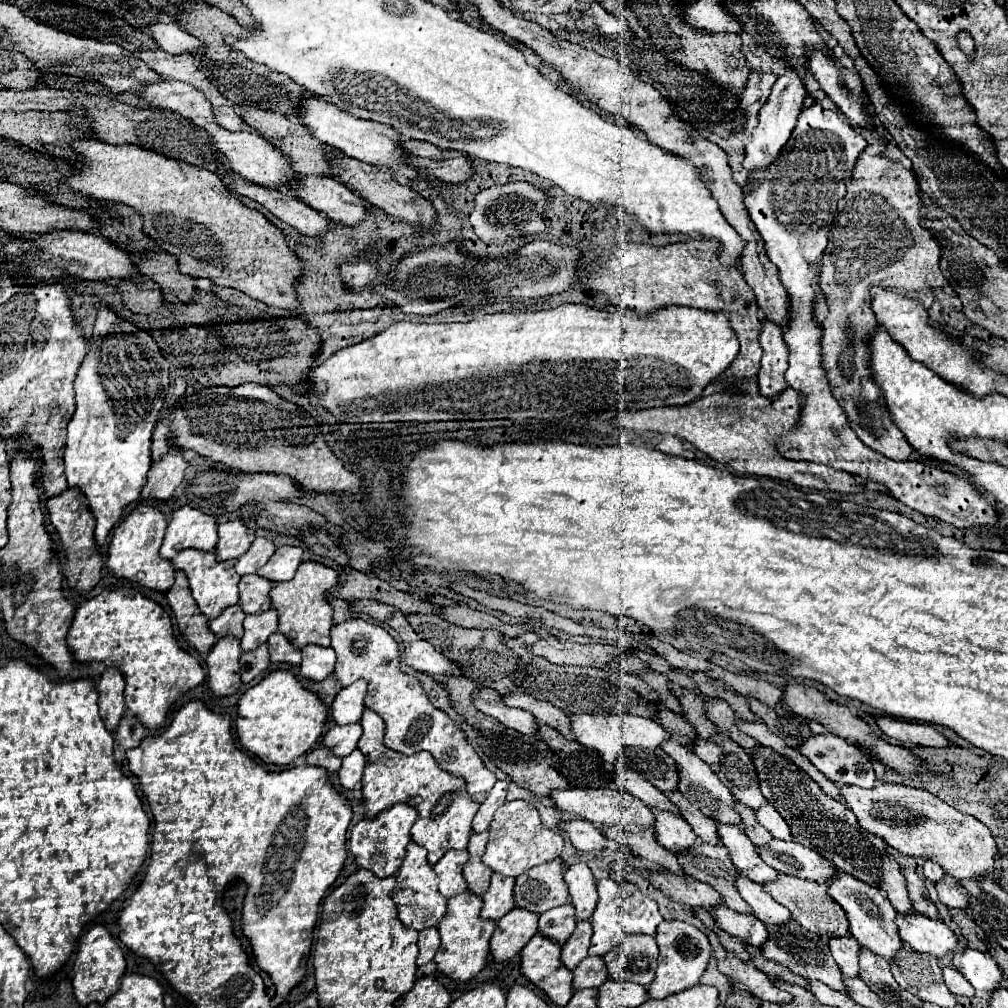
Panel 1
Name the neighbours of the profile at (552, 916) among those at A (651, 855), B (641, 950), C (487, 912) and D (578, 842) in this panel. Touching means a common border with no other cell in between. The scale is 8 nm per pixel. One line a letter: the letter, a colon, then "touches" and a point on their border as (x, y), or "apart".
A: apart
B: apart
C: apart
D: apart

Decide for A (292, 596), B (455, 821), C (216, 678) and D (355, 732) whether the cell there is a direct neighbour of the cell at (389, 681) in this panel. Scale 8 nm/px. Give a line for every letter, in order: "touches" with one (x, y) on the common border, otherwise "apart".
A: touches (329, 636)
B: touches (421, 751)
C: apart
D: apart

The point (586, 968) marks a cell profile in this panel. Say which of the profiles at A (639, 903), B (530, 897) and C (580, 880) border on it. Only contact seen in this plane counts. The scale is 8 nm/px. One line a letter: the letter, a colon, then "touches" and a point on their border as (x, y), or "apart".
A: touches (595, 955)
B: apart
C: apart

